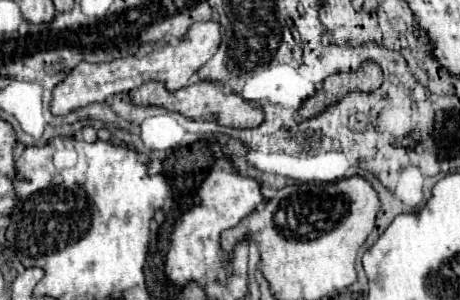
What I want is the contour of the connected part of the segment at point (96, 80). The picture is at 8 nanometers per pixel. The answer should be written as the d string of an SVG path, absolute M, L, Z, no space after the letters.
M198 21L190 25L186 35L176 43L168 45L164 41L154 43L142 43L136 55L114 59L110 63L78 63L74 71L66 75L66 79L54 89L54 99L50 105L50 111L54 115L66 115L72 109L86 107L88 103L106 101L108 97L122 93L122 91L134 91L142 83L148 81L162 81L168 91L176 91L180 87L186 87L190 77L218 51L222 43L220 25L216 21Z

